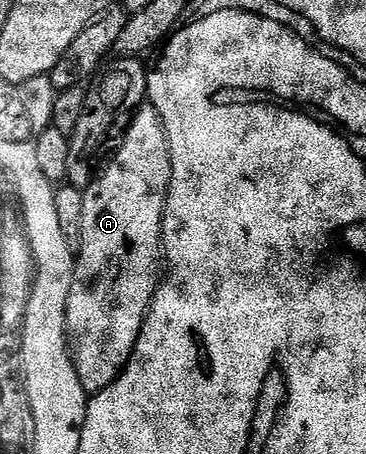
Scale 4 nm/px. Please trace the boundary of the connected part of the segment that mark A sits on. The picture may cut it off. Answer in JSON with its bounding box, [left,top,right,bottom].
[66,103,170,395]

